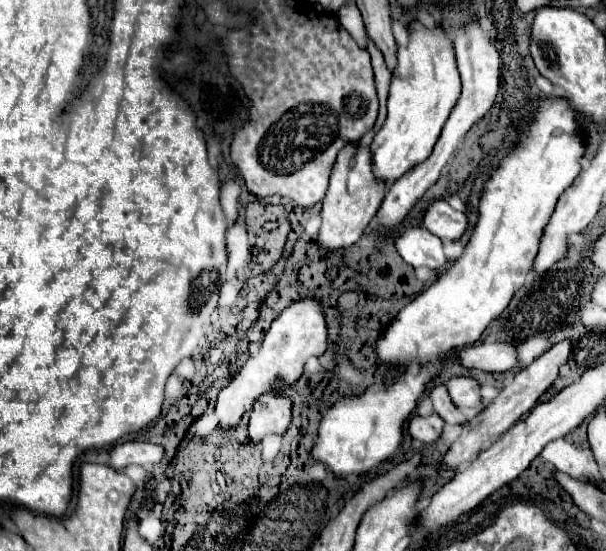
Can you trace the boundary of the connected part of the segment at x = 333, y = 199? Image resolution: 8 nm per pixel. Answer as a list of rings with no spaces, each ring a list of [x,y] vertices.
[[[347,145],[333,167],[329,191],[325,193],[321,207],[321,229],[319,229],[319,245],[323,249],[343,249],[357,243],[377,213],[383,199],[385,185],[373,179],[371,171],[371,151],[369,147]]]

